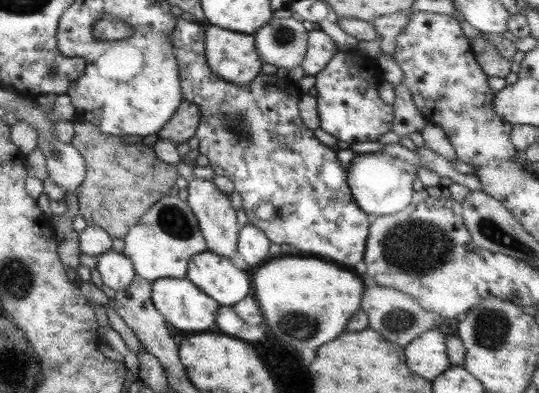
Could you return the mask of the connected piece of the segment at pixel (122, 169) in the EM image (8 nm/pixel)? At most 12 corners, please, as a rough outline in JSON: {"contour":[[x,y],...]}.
{"contour":[[73,120],[85,225],[123,239],[179,181],[151,147]]}

